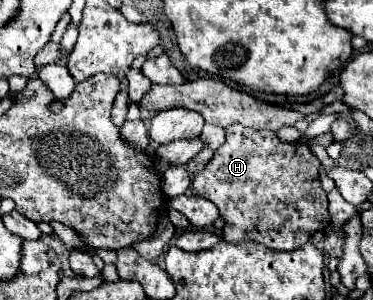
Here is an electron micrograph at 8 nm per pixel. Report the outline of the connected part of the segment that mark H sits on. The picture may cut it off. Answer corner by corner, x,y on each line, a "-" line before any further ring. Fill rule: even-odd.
231,124
227,128
227,142
215,150
213,158
205,166
203,172
195,174
193,178
193,190
211,200
217,208
221,218
225,220
223,228
223,240
225,242
247,242
255,240
271,250
297,250
301,248
313,232
325,228
329,224
329,212
327,212
327,194
321,188
319,182
319,160
309,150
307,144
287,144
275,138
271,130
249,130
245,126

